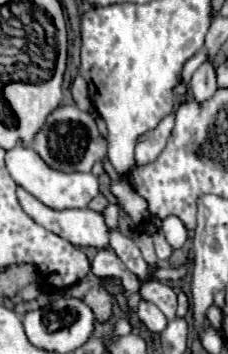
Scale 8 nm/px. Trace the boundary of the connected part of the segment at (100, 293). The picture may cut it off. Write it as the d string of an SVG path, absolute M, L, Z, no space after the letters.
M83 278L81 282L69 286L65 296L77 296L85 300L93 308L93 314L99 322L107 322L113 314L113 298L97 278Z

